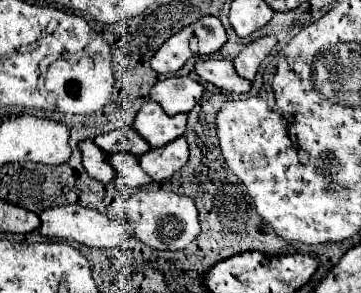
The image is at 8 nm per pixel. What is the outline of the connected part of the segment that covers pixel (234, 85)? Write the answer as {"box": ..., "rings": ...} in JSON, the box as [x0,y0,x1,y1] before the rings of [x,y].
{"box":[196,61,250,93],"rings":[[[198,61],[196,63],[196,73],[200,75],[202,81],[212,83],[218,89],[232,91],[232,93],[248,93],[250,91],[250,81],[240,77],[234,71],[232,61]]]}

